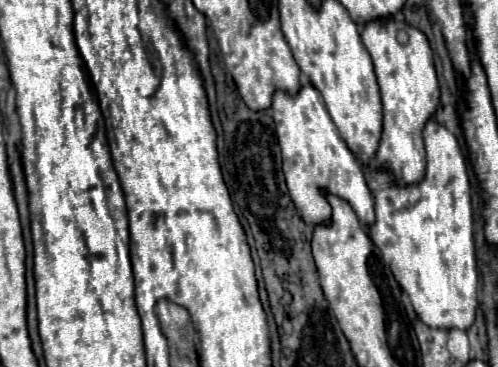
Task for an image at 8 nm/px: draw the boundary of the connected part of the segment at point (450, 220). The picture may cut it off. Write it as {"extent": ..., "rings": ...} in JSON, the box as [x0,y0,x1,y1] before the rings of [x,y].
{"extent":[366,120,478,330],"rings":[[[430,120],[424,128],[424,142],[428,168],[422,182],[400,188],[390,172],[366,174],[376,198],[376,222],[370,226],[370,238],[426,326],[468,330],[478,308],[470,178],[458,140],[444,126]]]}

